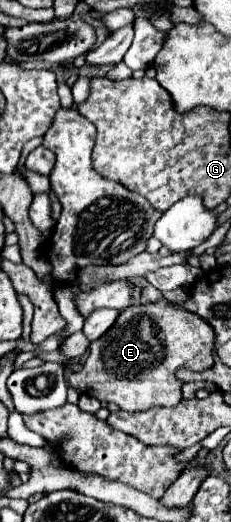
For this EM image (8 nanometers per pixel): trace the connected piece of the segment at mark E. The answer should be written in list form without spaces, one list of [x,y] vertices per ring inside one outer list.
[[[159,300],[153,304],[131,304],[121,312],[115,326],[103,334],[99,340],[93,340],[89,346],[89,356],[81,372],[69,376],[69,384],[97,398],[99,402],[117,404],[121,410],[139,412],[151,406],[175,406],[181,400],[181,382],[175,378],[179,366],[189,370],[207,370],[213,364],[213,348],[215,348],[215,332],[213,328],[193,312],[181,310],[167,300]]]

